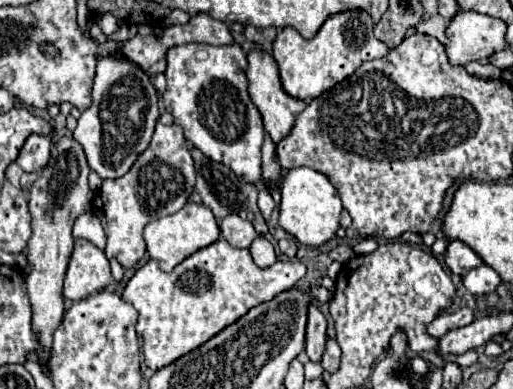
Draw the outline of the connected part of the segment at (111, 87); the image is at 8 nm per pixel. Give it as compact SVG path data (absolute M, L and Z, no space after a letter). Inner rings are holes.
M97 56L97 68L91 88L91 106L81 112L73 138L83 146L89 166L101 178L123 176L137 156L149 146L159 120L159 94L151 78L125 56Z

